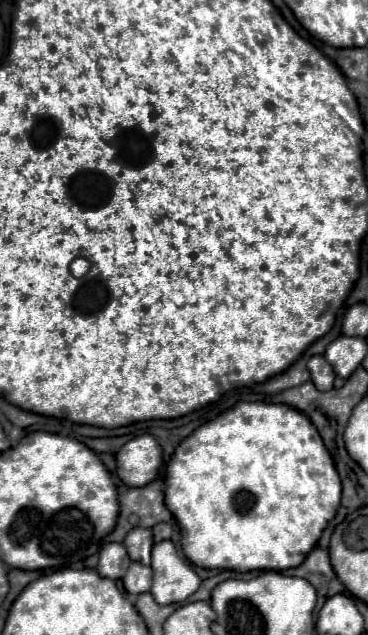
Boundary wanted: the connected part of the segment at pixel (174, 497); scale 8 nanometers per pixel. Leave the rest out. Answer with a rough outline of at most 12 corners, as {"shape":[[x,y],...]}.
{"shape":[[239,402],[167,464],[189,562],[287,570],[341,479],[311,420]]}

